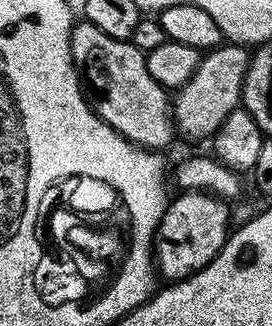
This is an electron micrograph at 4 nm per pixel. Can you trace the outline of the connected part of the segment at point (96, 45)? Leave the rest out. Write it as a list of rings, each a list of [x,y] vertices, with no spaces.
[[[87,22],[73,23],[70,50],[72,51],[72,63],[83,73],[83,83],[93,88],[90,104],[96,115],[104,123],[110,125],[115,132],[127,138],[130,143],[139,144],[141,148],[149,150],[164,150],[164,147],[171,142],[172,136],[174,137],[172,106],[169,93],[161,84],[154,82],[150,74],[147,55],[138,51],[131,40],[110,38],[110,34],[102,34],[98,26]]]

